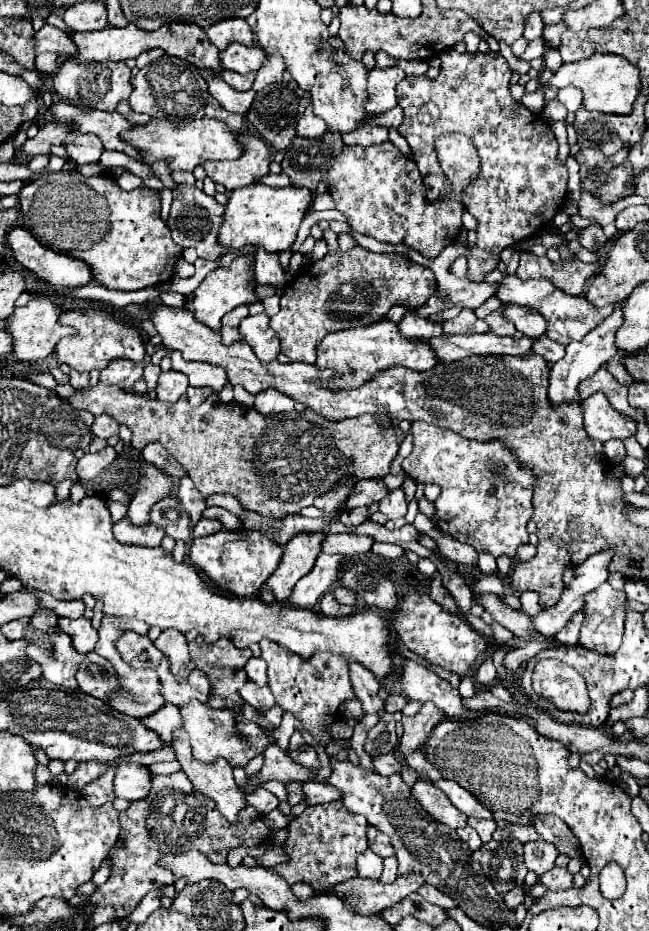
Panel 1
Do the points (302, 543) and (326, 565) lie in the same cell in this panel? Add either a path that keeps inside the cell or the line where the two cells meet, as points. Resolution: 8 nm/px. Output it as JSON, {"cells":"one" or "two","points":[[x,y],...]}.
{"cells":"two","points":[[287,602],[295,584],[303,576],[311,572],[321,552]]}

